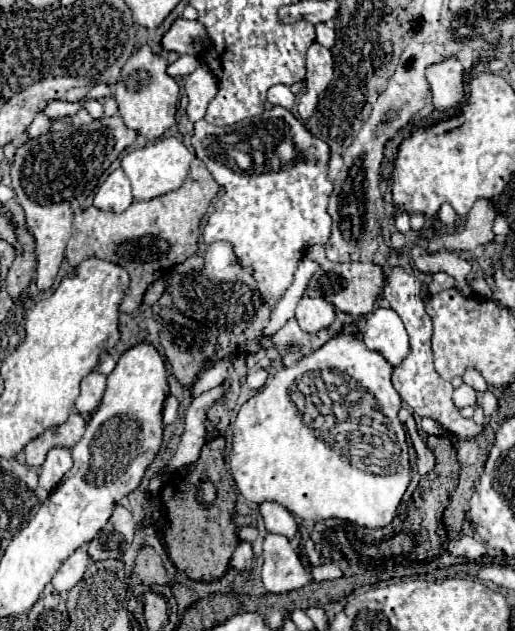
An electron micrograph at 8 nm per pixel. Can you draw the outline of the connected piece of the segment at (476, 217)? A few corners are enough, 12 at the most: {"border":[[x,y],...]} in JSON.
{"border":[[481,198],[468,213],[463,230],[433,239],[427,250],[473,250],[492,242],[497,211]]}

